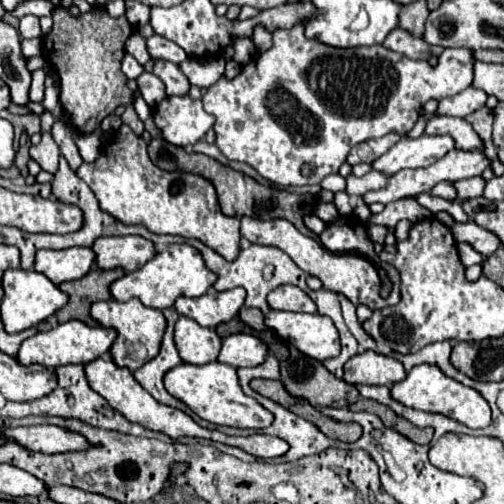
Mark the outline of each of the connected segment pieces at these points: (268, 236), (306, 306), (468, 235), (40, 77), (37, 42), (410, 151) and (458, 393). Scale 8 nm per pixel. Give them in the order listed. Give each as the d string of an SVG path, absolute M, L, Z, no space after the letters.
M241 217L241 235L257 245L273 245L281 251L285 251L305 273L317 277L323 281L323 287L335 293L343 293L353 305L367 305L369 309L383 309L387 301L379 295L381 279L377 275L377 269L361 255L351 253L331 253L329 249L321 247L311 237L305 237L297 231L297 227L287 219L253 219L253 217Z
M281 285L273 289L267 297L271 309L281 309L281 311L305 311L305 313L317 313L317 305L313 299L303 293L299 287L293 285Z
M475 221L455 223L451 229L453 229L453 235L455 235L457 241L467 241L483 257L489 257L501 245L501 241L495 233L479 227Z
M33 71L33 87L29 93L31 101L41 103L45 97L45 73L43 71Z
M23 39L23 43L21 43L21 49L23 49L23 55L27 57L27 59L31 59L31 57L37 57L39 53L41 53L41 39Z
M421 135L417 139L403 137L373 163L373 169L385 175L393 175L401 169L429 167L429 163L435 163L453 147L455 141L451 135Z
M425 363L425 365L413 367L403 381L393 385L391 397L395 401L399 401L399 403L403 403L407 407L419 409L419 411L441 413L445 417L451 417L455 421L465 423L471 429L487 427L491 423L491 407L485 401L485 397L479 391L475 391L475 389L471 389L471 387L467 387L467 385L463 385L463 383L451 379L451 377L447 377L437 365L427 365Z

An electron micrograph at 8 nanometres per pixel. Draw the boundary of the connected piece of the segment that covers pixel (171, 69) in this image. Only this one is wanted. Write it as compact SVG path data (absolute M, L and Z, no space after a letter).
M157 60L153 73L165 83L167 95L187 95L189 93L189 79L183 75L183 71L169 61Z

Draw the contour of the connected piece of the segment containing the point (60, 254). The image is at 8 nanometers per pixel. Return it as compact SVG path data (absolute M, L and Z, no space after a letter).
M71 247L61 251L37 251L35 271L47 275L53 283L81 279L95 263L95 251L89 247Z

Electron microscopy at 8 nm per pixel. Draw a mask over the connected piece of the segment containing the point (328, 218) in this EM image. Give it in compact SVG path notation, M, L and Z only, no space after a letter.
M319 203L317 209L315 209L315 215L319 219L323 219L325 223L333 223L339 217L339 213L337 213L337 209L335 209L333 203Z

